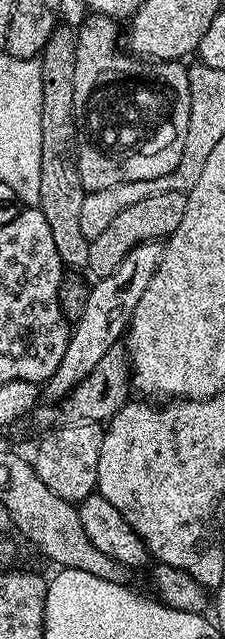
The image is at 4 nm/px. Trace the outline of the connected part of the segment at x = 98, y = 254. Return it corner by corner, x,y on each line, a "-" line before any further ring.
160,192
151,198
143,198
143,202
135,202
135,206
127,206
127,210
114,218
111,226
107,226
99,238
89,242
88,271
93,271
97,278
111,274
111,270
115,270
115,266
119,266
119,262
123,262
123,258
135,250
135,246
148,240
160,241
171,235
179,222
183,222
183,210
187,210
185,197
184,192

